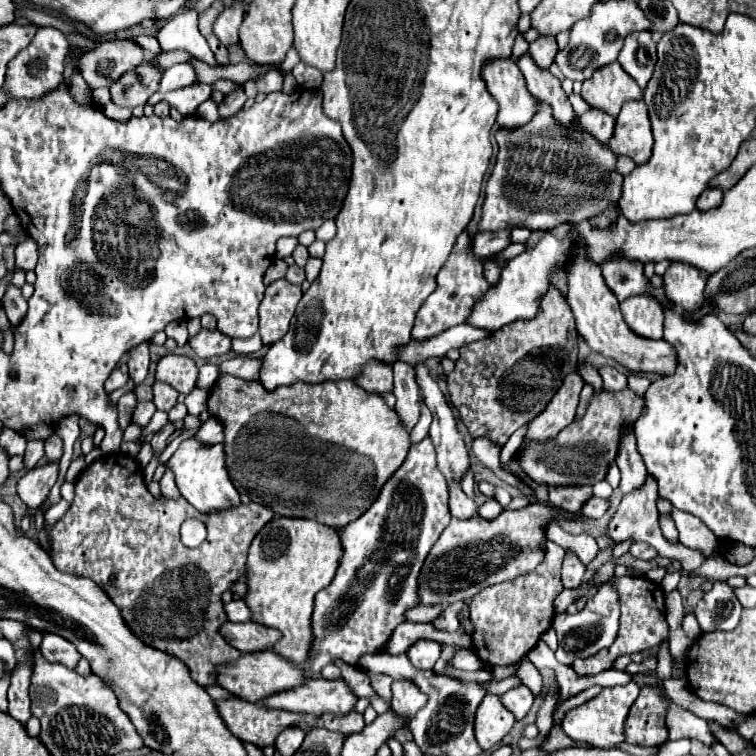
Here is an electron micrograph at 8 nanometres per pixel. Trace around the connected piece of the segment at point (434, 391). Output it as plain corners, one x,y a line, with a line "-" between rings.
419,361
415,365
415,379
417,379
417,385
419,385
421,393
423,393
423,401
425,401
425,405
429,407
429,411
433,415
433,423
431,423
429,437
431,437
431,441
435,445
435,451
437,451
437,467
445,475
447,483
451,483
451,481
457,481
459,483
461,481
461,475
469,467
469,453
467,453
467,447
465,447
465,441
463,441
461,433
457,431
457,421
453,417
453,411
451,411
449,403
445,401
445,395
441,393
439,385
433,379
433,375
431,375
429,367
425,365
425,361

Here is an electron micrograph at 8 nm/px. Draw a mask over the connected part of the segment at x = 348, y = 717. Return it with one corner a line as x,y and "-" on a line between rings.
355,707
349,713
345,713
345,715
323,713
321,721
323,721
323,727
327,727
329,731
341,731
343,735
355,733
355,731
359,731
365,725
363,723
363,715

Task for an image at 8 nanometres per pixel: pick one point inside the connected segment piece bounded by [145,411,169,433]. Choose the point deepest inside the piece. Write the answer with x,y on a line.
159,419

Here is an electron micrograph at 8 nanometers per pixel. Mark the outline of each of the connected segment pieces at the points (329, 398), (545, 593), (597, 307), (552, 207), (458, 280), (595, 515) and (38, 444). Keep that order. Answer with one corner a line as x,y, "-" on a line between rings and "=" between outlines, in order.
221,375
221,379
215,383
215,387
209,391
209,401
207,407
215,419
219,419
225,427
225,453
227,453
227,469
231,475
231,481
239,493
247,493
251,501
261,503
265,507
271,507
277,515
283,517
297,517
297,519
311,519
327,527
345,527
347,523
355,521
361,517
371,503
377,499
381,487
387,483
387,479
403,465
403,459
407,457
407,451
411,447
409,443
409,433
405,431
399,415
387,407
385,399
377,393
367,393
355,381
345,379
345,381
325,381
319,385
305,385
305,383
295,383
291,387
279,387
277,391
269,393
265,391
259,383
255,381
243,381
239,377
231,375
=
549,541
545,559
535,571
519,575
513,581
487,587
471,599
471,621
473,621
471,639
481,661
487,667
513,665
521,661
537,645
541,633
545,633
551,627
555,617
553,599
563,591
561,585
563,555
565,551
=
575,255
575,261
569,265
567,271
569,279
569,293
567,293
567,303
573,309
575,321
577,321
577,331
579,335
587,341
587,345
613,359
615,363
623,365
627,371
633,373
661,373
661,375
671,375
677,367
677,353
675,349
665,343
663,339
653,341
635,335
623,321
623,315
619,311
619,301
615,295
611,295
611,289
607,289
605,279
601,275
601,269
585,259
585,255
=
539,101
539,111
535,111
531,123
515,129
499,129
495,139
499,153
485,187
481,231
505,227
551,231
561,223
577,225
583,219
591,219
611,203
617,205
623,191
623,175
615,167
617,155
587,129
579,135
571,127
559,127
547,103
=
469,229
463,231
463,235
459,235
447,263
443,265
443,269
437,275
437,289
435,293
431,293
431,297
427,297
427,301
423,303
423,307
417,313
413,331
411,331
411,339
421,343
427,341
439,333
443,333
449,327
461,325
469,319
473,305
483,297
483,293
487,293
489,283
485,281
483,275
483,261
485,259
477,259
473,255
473,243
471,243
471,235
=
591,497
583,505
583,513
591,519
599,519
607,509
609,509
609,499
601,499
601,497
=
27,441
27,451
25,451
25,469
31,469
37,465
37,461
43,457
43,443
45,441

